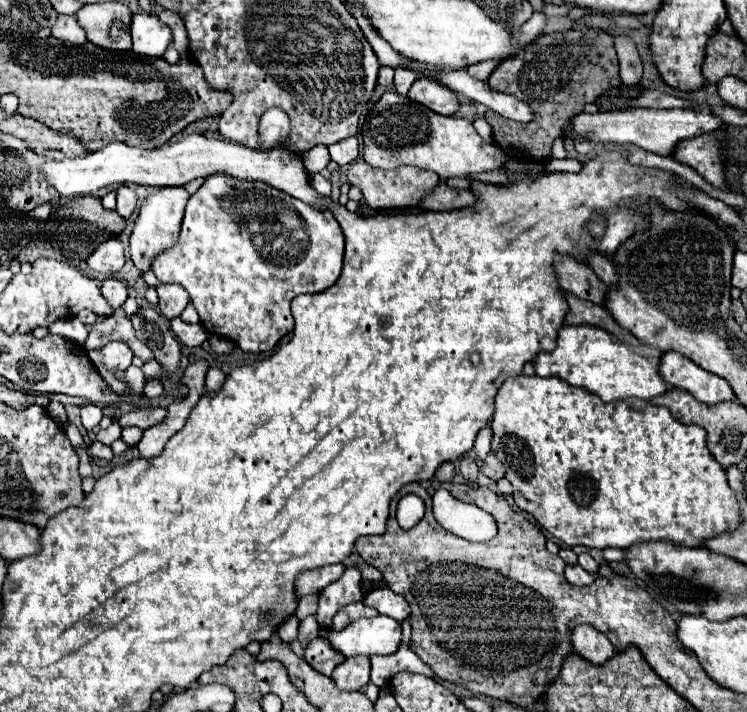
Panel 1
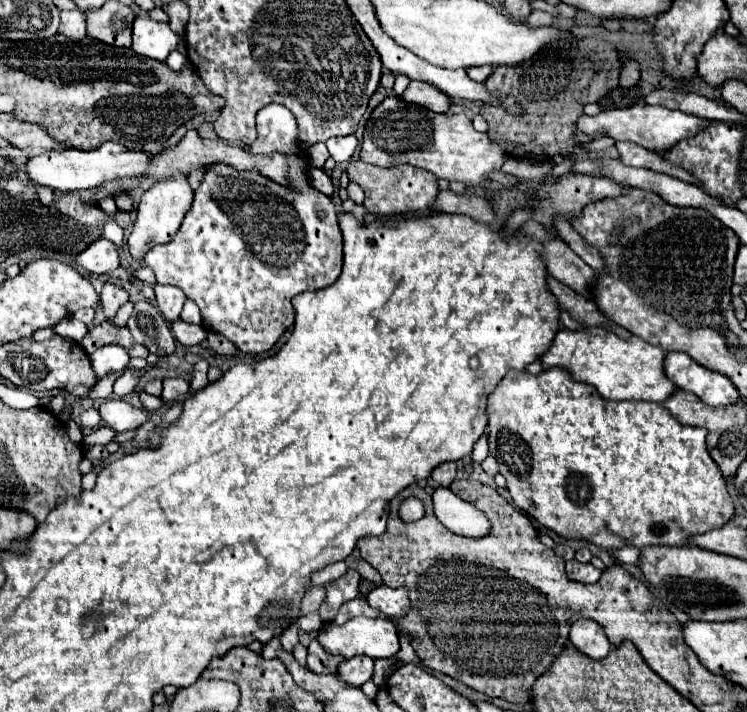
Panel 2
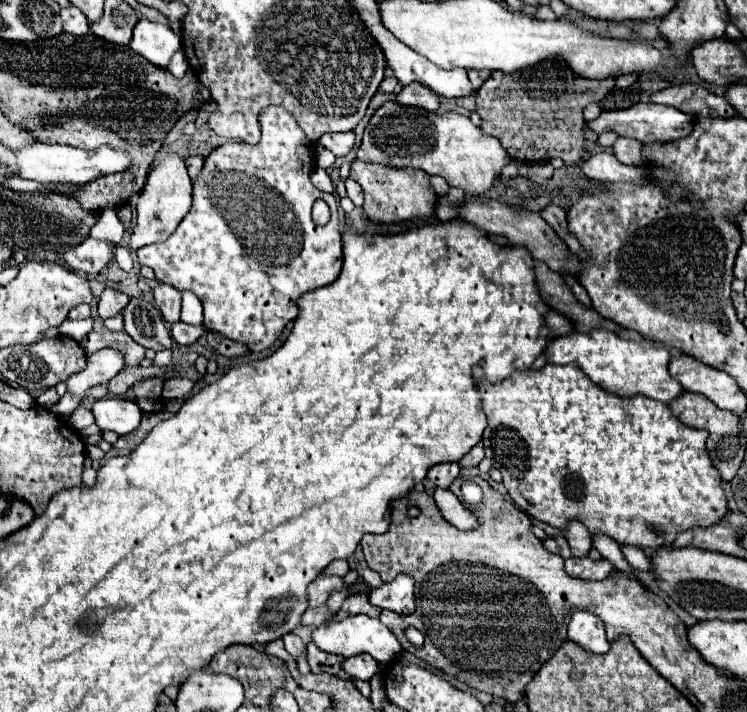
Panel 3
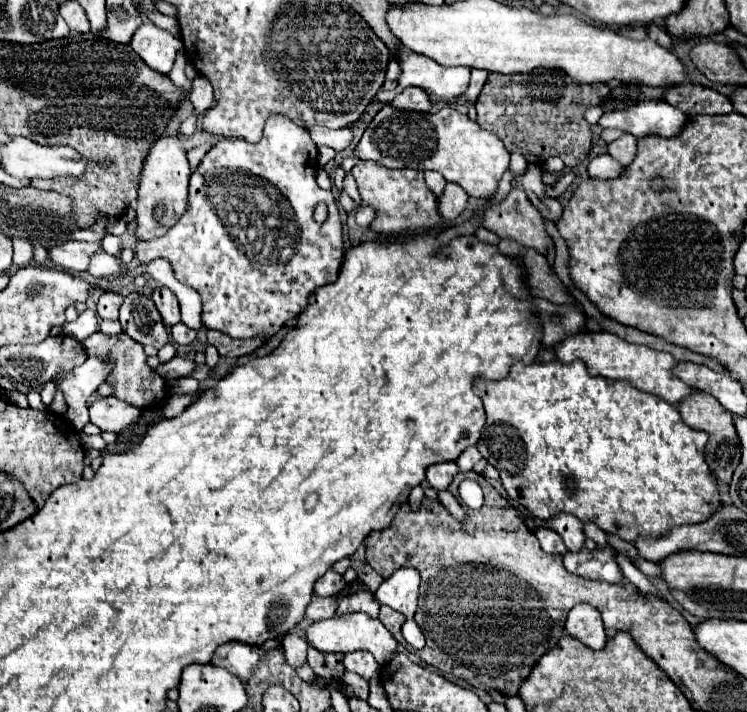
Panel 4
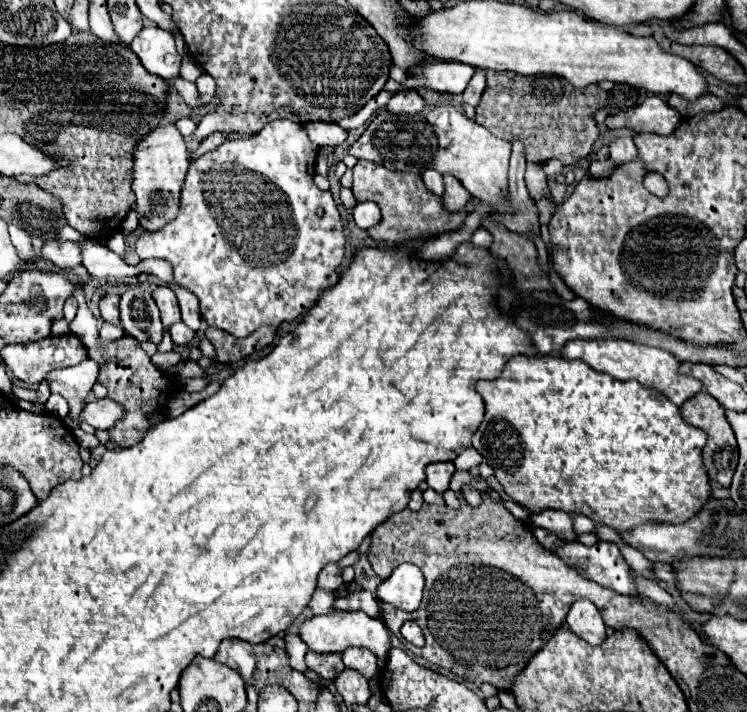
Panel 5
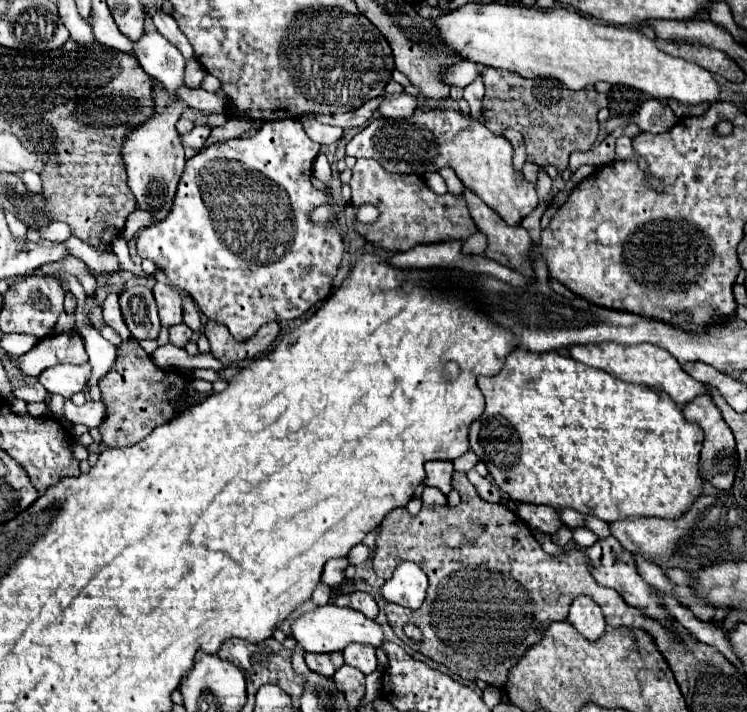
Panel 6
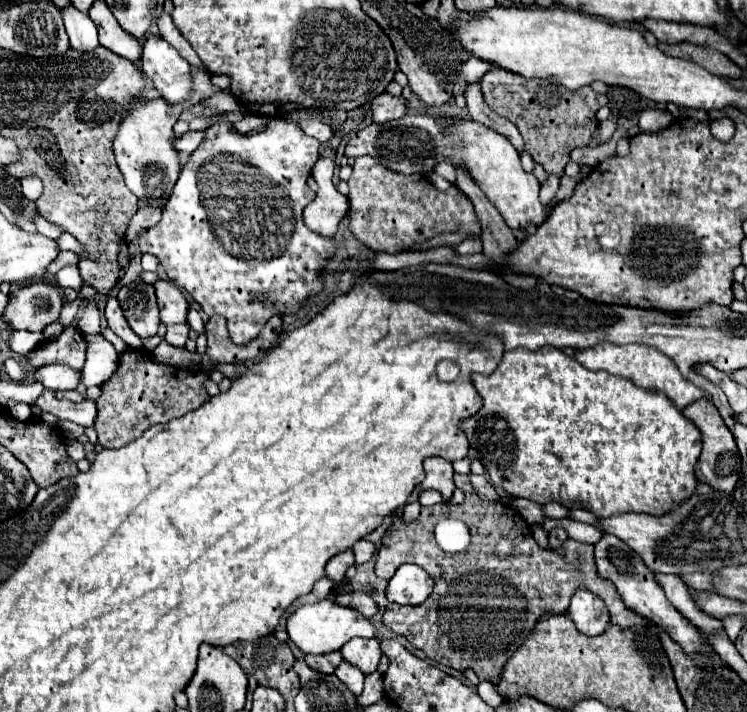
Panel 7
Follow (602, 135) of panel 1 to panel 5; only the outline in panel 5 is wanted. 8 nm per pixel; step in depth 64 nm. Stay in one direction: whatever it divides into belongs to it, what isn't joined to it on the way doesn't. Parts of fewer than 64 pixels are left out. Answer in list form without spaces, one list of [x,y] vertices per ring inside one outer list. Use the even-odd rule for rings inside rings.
[[[648,96],[640,106],[617,112],[606,118],[606,126],[612,128],[632,128],[636,132],[654,132],[654,134],[672,134],[680,124],[680,114],[670,108],[662,98]]]

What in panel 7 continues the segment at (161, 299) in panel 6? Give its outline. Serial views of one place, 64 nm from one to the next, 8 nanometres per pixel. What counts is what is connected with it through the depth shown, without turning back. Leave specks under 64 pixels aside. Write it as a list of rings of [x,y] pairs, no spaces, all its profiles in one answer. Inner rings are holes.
[[[158,280],[154,284],[156,296],[158,296],[158,306],[160,306],[160,320],[168,324],[178,324],[186,322],[188,316],[188,300],[182,294],[182,290],[172,284],[170,280]]]

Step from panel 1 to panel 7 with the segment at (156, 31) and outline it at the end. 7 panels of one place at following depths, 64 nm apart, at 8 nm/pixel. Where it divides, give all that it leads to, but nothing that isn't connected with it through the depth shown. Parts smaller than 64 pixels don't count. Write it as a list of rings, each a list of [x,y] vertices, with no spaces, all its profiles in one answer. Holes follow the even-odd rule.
[[[156,36],[146,38],[140,64],[168,104],[178,106],[188,102],[192,92],[190,64],[166,40]]]

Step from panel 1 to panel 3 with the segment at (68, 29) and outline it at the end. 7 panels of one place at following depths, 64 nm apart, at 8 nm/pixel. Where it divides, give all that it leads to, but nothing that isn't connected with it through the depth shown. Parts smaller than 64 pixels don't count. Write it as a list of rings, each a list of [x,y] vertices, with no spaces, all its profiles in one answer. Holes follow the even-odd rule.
[[[70,4],[68,8],[62,8],[60,10],[60,16],[62,16],[62,22],[64,22],[64,30],[66,32],[76,34],[76,36],[82,36],[82,34],[88,34],[90,32],[90,24],[88,24],[86,16],[74,4]]]

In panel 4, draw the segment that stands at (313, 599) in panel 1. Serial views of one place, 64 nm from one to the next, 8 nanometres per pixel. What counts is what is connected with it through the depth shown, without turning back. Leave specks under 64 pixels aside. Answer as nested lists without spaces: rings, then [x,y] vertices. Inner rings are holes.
[[[332,568],[324,576],[320,576],[314,584],[314,592],[318,596],[332,596],[332,594],[338,594],[342,588],[344,588],[344,578]]]

